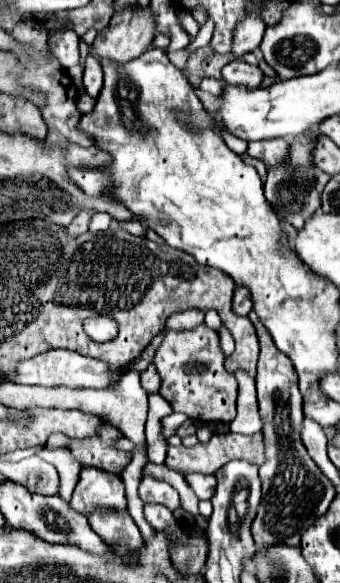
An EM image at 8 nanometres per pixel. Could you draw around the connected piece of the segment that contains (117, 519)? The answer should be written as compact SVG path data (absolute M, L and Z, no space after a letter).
M95 511L89 515L89 523L95 533L119 553L137 551L139 547L143 547L141 533L127 513Z

